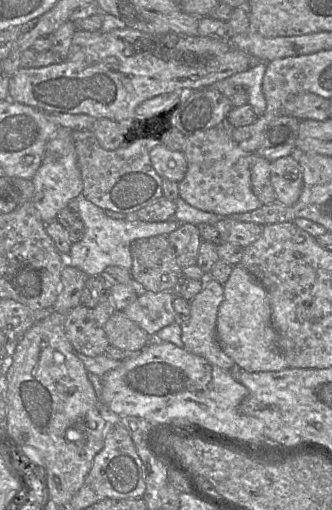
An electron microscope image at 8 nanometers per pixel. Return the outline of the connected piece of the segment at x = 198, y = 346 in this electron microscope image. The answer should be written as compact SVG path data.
M206 277L203 281L201 291L190 301L190 316L180 324L181 339L184 343L184 349L192 354L205 358L211 364L214 364L224 370L235 371L237 369L235 362L221 348L216 333L217 314L220 304L223 300L223 285L217 281Z

